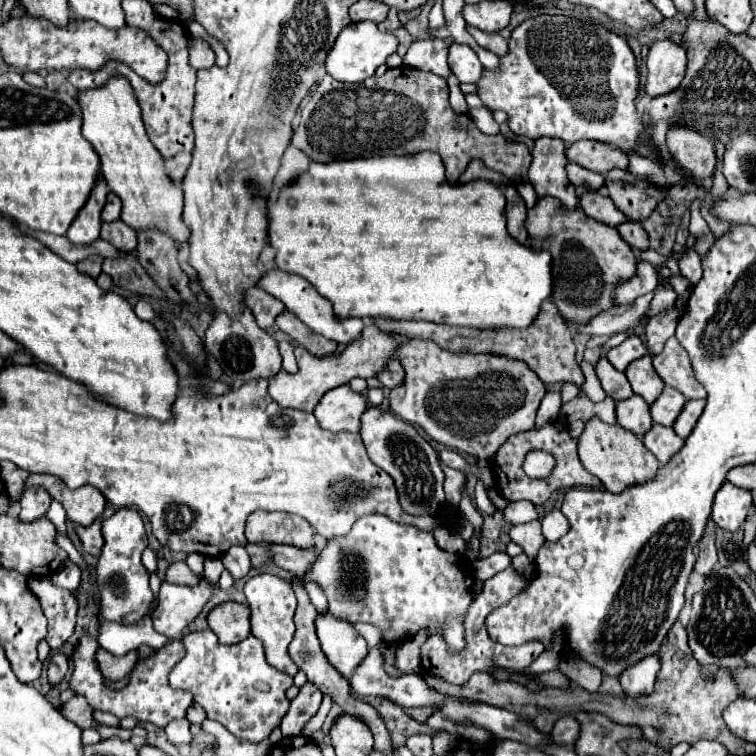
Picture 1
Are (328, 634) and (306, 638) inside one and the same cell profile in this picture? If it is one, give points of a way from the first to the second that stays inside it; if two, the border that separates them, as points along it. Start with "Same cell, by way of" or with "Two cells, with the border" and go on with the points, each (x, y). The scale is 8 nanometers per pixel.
Two cells, with the border (318, 614), (315, 626), (321, 648), (325, 656), (327, 656), (327, 660), (345, 678), (349, 679)

